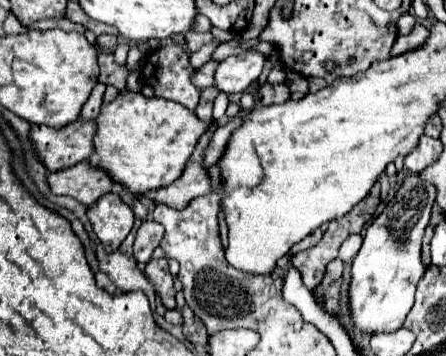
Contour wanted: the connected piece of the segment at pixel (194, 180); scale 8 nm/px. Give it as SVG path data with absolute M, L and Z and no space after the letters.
M214 123L210 127L210 131L206 135L202 135L202 139L198 141L190 161L186 163L184 167L184 173L172 183L172 185L166 185L166 187L160 187L160 189L154 189L150 193L146 193L146 197L150 201L154 201L156 205L170 205L172 209L184 209L194 197L198 195L204 195L204 193L210 193L210 179L208 179L208 171L202 169L202 157L204 157L204 149L214 133L218 125Z

